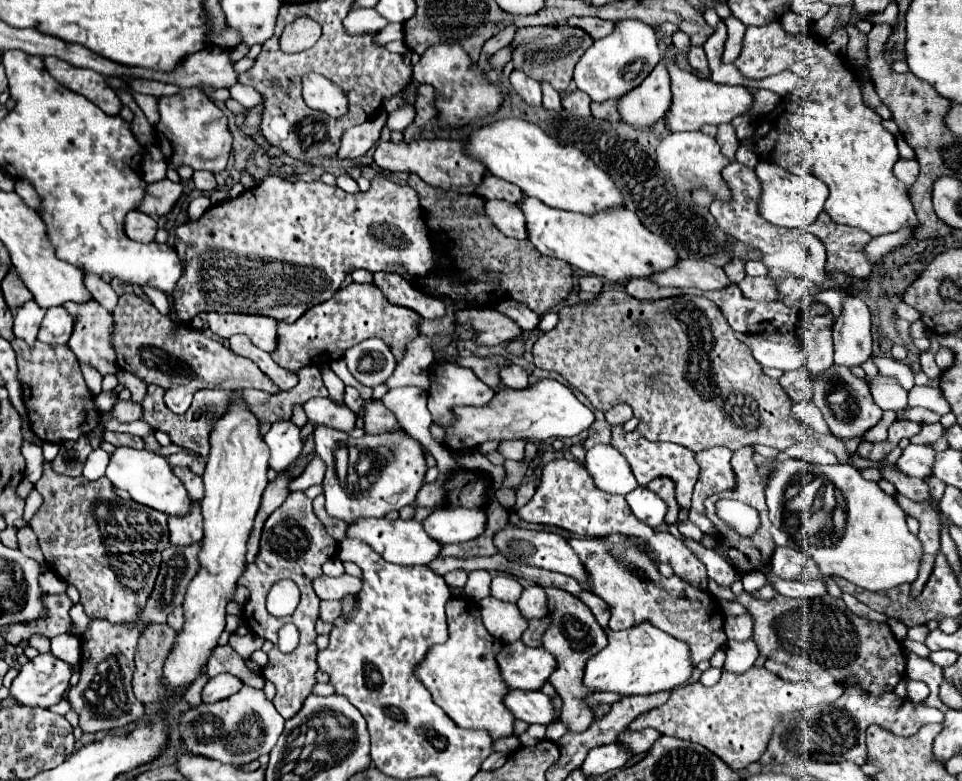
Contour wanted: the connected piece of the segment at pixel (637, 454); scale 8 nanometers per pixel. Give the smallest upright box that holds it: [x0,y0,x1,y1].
[611,424,699,510]

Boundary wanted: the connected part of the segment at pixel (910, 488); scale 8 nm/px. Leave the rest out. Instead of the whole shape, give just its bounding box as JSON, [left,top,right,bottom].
[881,466,931,502]

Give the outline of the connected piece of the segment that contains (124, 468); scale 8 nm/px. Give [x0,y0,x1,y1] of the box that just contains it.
[105,448,193,516]

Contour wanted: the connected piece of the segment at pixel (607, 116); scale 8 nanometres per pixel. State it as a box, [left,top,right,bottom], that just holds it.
[591,102,619,122]

